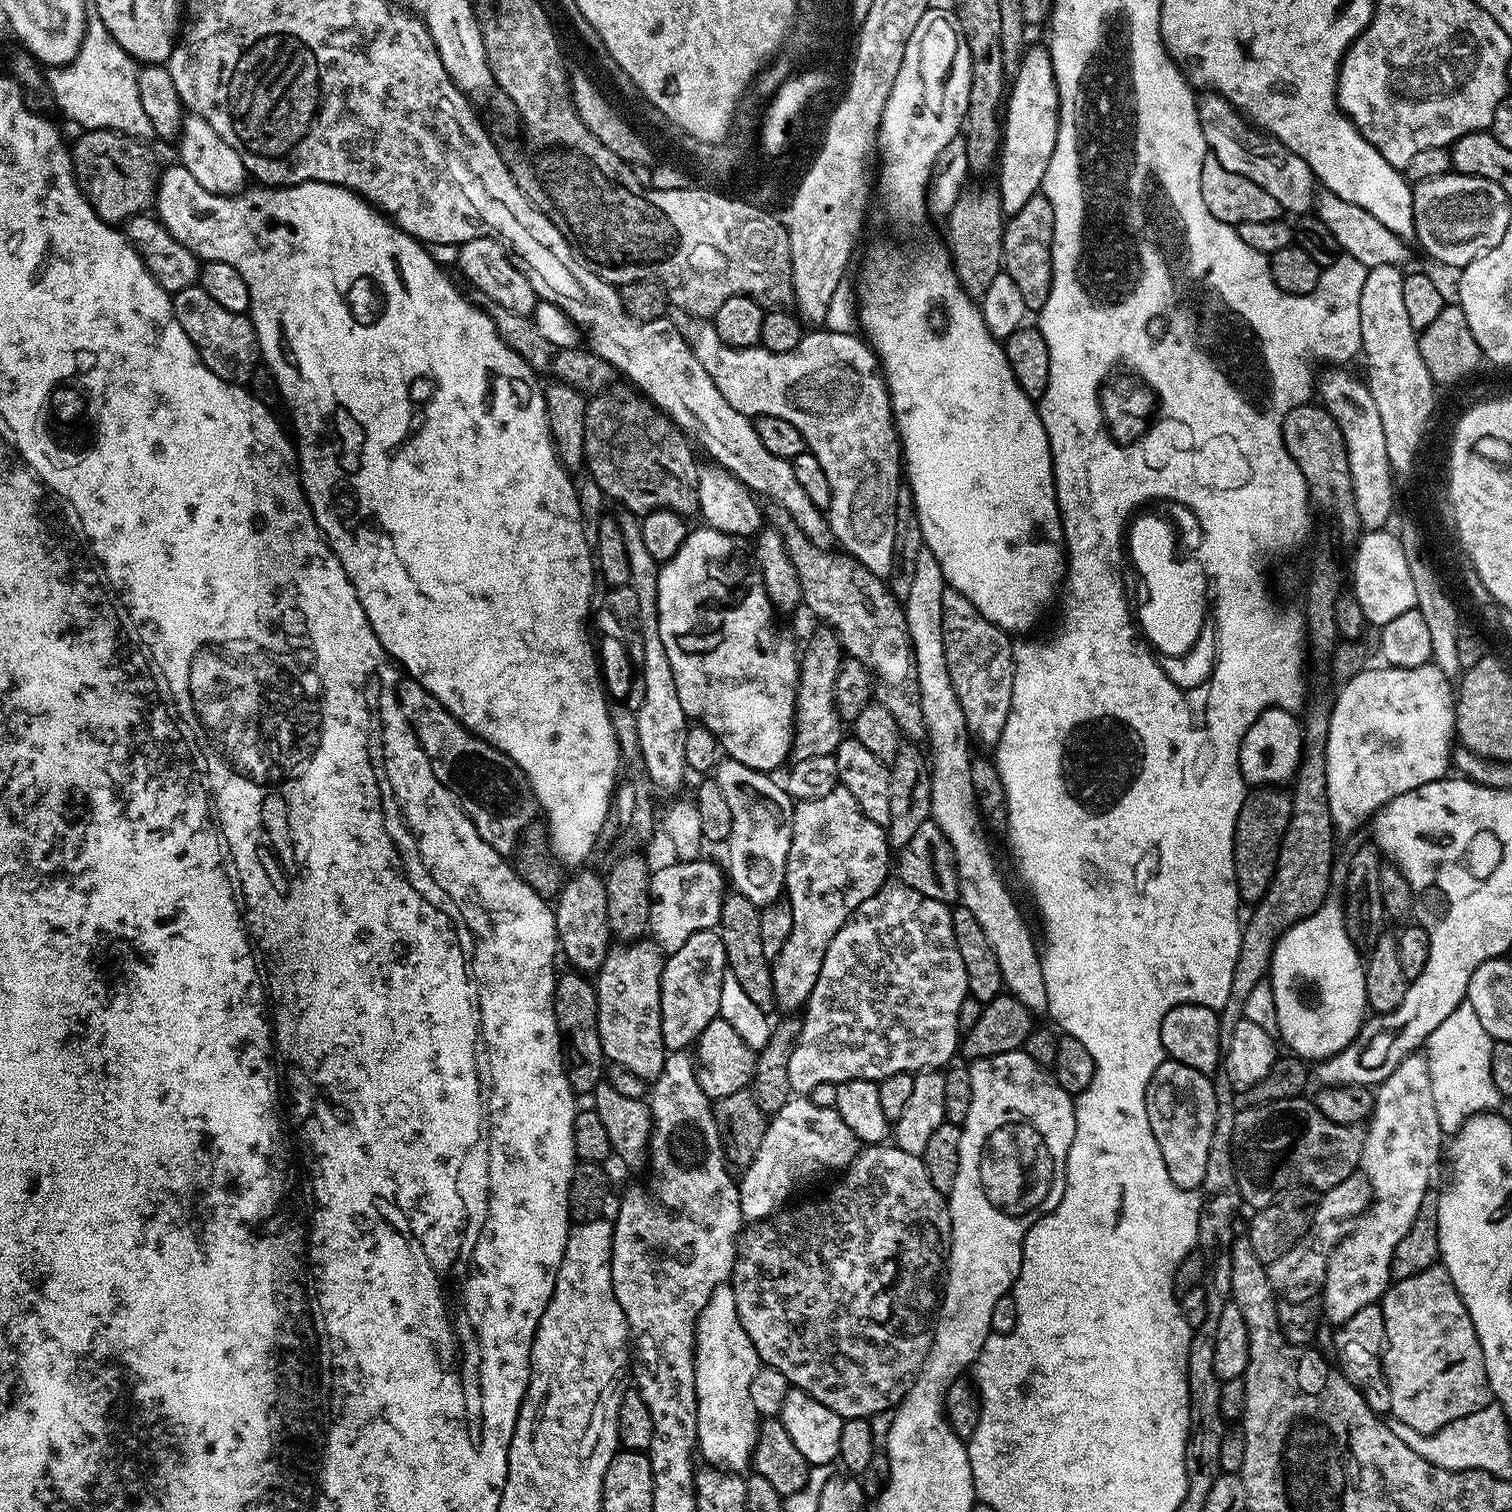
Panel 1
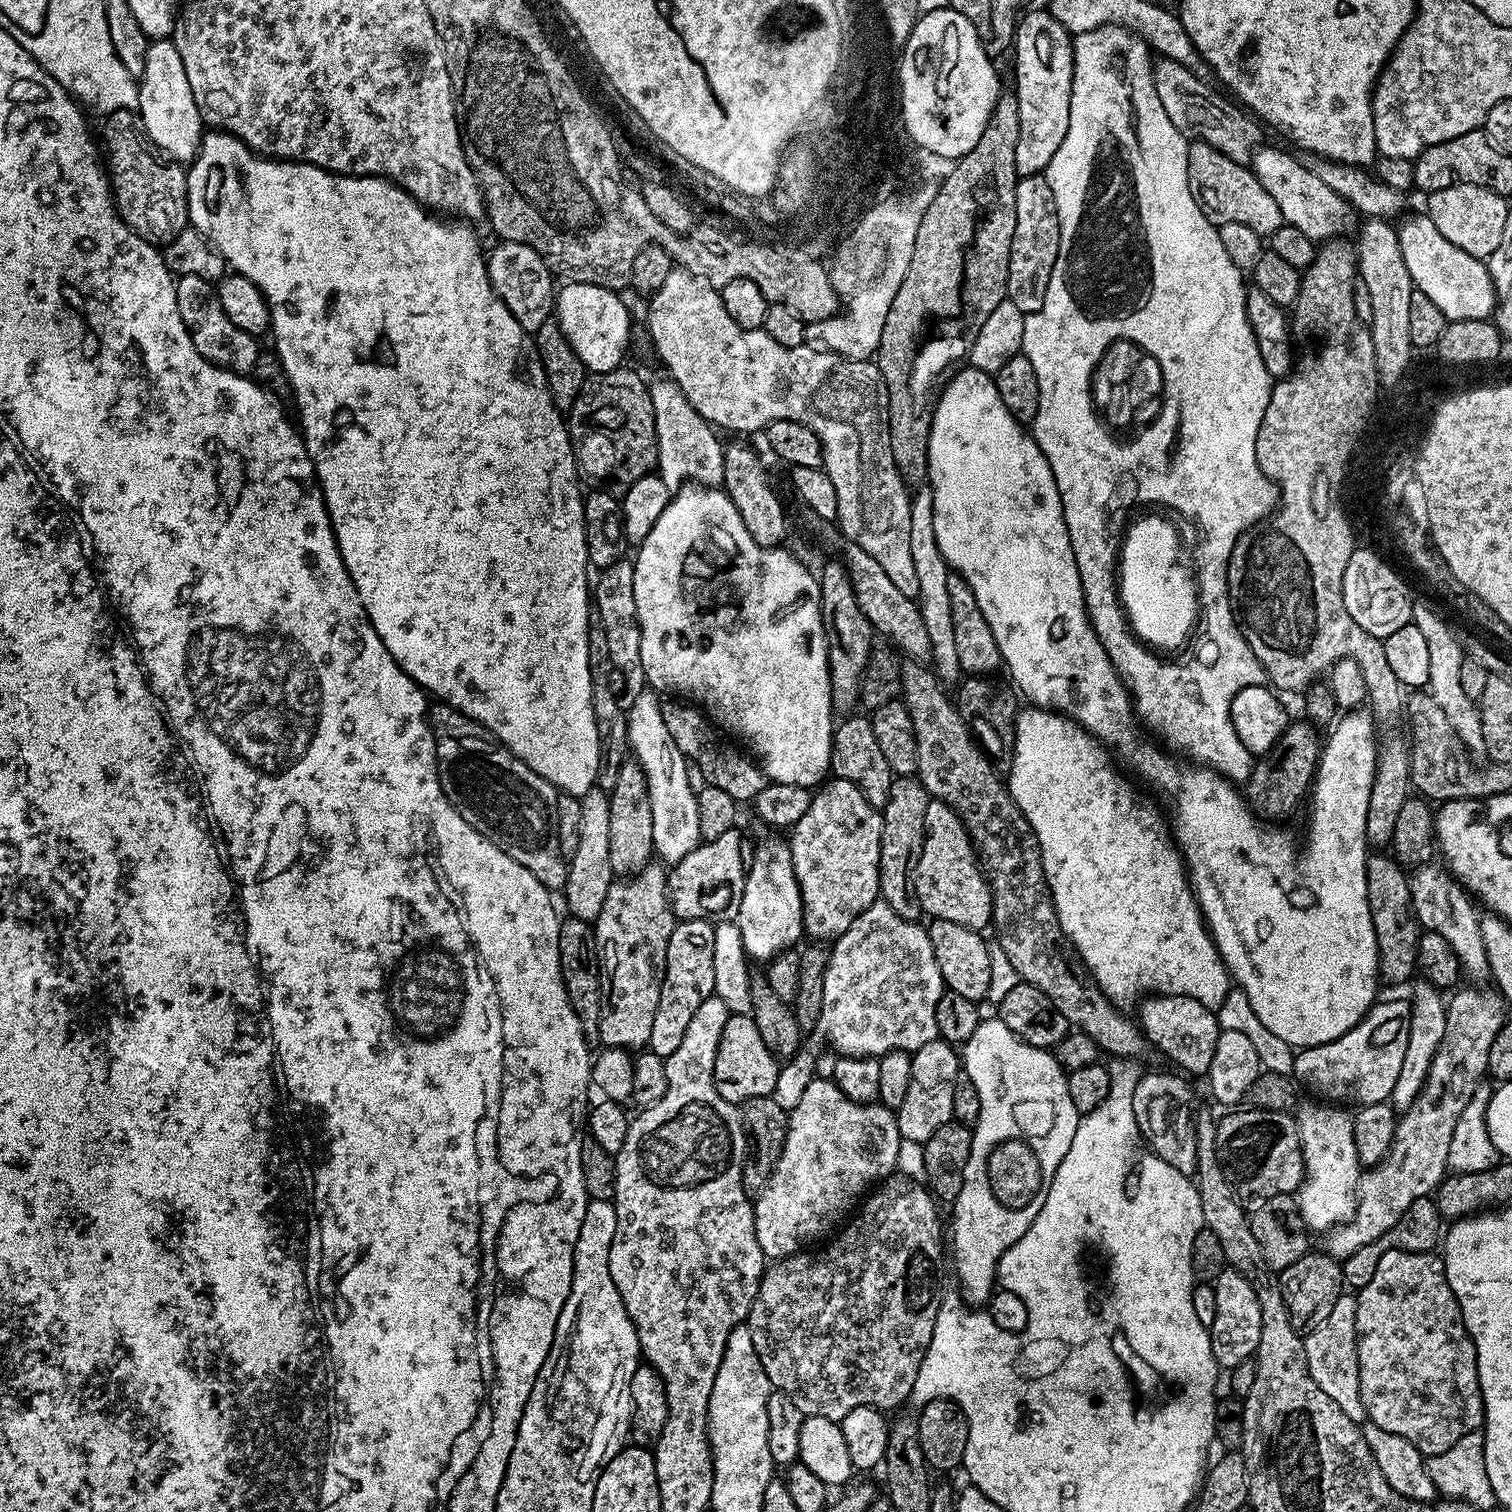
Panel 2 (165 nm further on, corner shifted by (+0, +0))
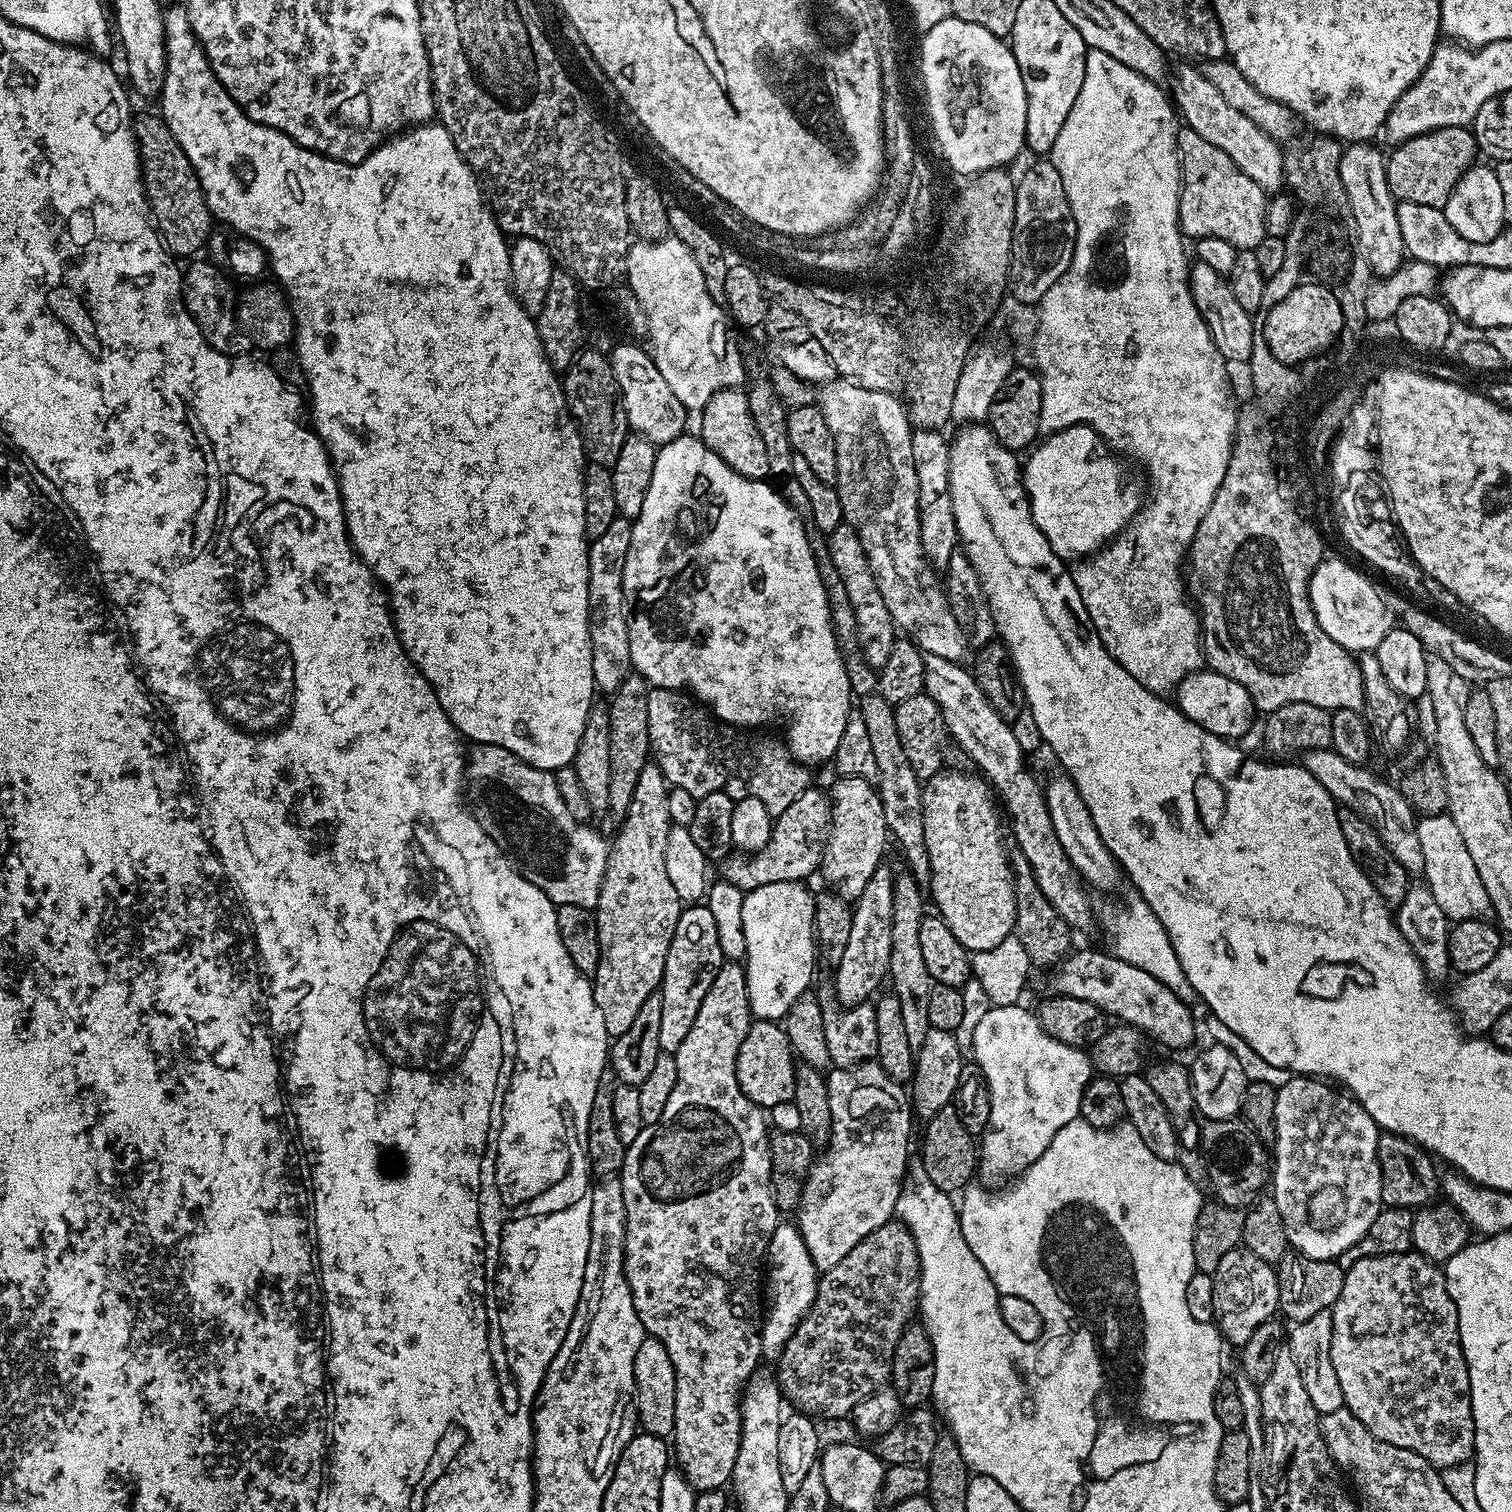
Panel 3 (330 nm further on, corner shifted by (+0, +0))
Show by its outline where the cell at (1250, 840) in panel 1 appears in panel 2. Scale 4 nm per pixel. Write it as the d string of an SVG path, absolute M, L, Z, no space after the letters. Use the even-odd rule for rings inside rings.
M1301 718L1297 724L1296 721L1289 723L1288 728L1281 734L1277 744L1253 763L1252 773L1246 782L1246 788L1248 788L1248 792L1246 791L1246 803L1261 820L1265 822L1284 822L1280 820L1286 819L1299 806L1300 799L1303 796L1305 799L1309 795L1310 785L1313 783L1316 766L1319 763L1322 751L1322 736L1319 736L1315 731L1319 732L1304 718Z

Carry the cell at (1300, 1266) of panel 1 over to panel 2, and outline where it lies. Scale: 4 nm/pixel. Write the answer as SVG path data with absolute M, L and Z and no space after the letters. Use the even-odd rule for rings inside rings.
M1472 986L1451 993L1447 1001L1446 1034L1430 1062L1426 1082L1413 1104L1396 1121L1392 1145L1379 1164L1369 1167L1361 1175L1356 1213L1347 1224L1338 1224L1323 1237L1323 1251L1343 1261L1350 1254L1362 1250L1370 1242L1382 1238L1418 1198L1432 1196L1449 1171L1448 1155L1454 1126L1466 1110L1466 1102L1481 1087L1488 1070L1490 1046L1498 1030L1505 1024L1506 1001L1499 991L1488 986Z

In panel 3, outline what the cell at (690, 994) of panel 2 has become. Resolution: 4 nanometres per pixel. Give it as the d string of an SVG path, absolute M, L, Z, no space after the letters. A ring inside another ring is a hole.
M697 902L685 907L678 918L678 926L674 930L674 938L670 942L670 950L666 954L666 970L664 981L660 983L658 995L662 1002L662 1022L658 1026L658 1042L661 1052L675 1054L678 1046L690 1034L690 1026L694 1026L694 1018L698 1018L698 1010L702 1006L702 998L710 990L721 964L725 963L722 946L718 946L718 922L714 922L714 914L703 903Z

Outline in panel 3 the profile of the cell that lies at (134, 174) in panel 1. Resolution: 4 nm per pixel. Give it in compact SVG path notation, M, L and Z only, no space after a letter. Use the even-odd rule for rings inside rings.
M137 115L132 122L132 132L136 136L136 146L140 149L140 176L144 180L144 197L148 199L148 211L154 221L154 227L162 237L165 249L173 257L188 256L192 258L196 252L208 243L208 235L214 231L214 217L204 197L202 186L198 182L198 174L190 166L182 146L178 146L178 138L170 134L170 126L159 115Z

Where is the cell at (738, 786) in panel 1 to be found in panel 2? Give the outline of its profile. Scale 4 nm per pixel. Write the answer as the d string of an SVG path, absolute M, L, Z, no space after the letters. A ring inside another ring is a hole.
M764 838L757 844L745 875L743 898L739 904L736 923L742 934L744 951L755 961L771 961L780 952L796 945L794 943L798 938L803 937L804 904L801 902L801 890L793 870L791 845L785 839L783 841L780 838Z

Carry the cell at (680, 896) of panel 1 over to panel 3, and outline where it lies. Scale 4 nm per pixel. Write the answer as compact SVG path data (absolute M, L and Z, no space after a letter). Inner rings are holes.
M809 786L800 797L786 807L784 813L775 817L772 839L767 848L753 852L747 858L732 854L723 861L723 879L741 888L744 893L767 883L807 881L807 876L817 875L824 862L824 847L828 844L828 833L832 826L832 801L827 791L819 792Z

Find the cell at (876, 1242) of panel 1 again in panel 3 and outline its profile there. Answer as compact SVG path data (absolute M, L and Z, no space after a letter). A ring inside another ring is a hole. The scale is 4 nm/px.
M889 1222L883 1224L878 1230L874 1230L866 1238L862 1238L862 1242L858 1242L858 1246L854 1246L854 1250L850 1250L850 1254L846 1254L846 1258L842 1258L842 1262L838 1262L838 1266L834 1266L834 1270L823 1273L819 1277L816 1285L816 1297L810 1306L810 1310L800 1319L799 1326L794 1330L794 1334L790 1334L790 1338L786 1342L786 1346L780 1352L778 1367L775 1369L774 1375L780 1381L780 1391L792 1404L797 1404L801 1413L807 1414L813 1418L821 1418L825 1416L828 1420L836 1420L839 1416L844 1418L851 1417L854 1406L858 1406L858 1402L862 1402L862 1398L866 1398L870 1394L874 1394L874 1390L885 1387L889 1383L892 1375L892 1359L894 1358L894 1346L898 1346L898 1338L902 1338L902 1330L913 1323L914 1317L918 1312L918 1301L920 1298L920 1259L918 1258L918 1250L916 1243L912 1237L912 1232L899 1222Z

